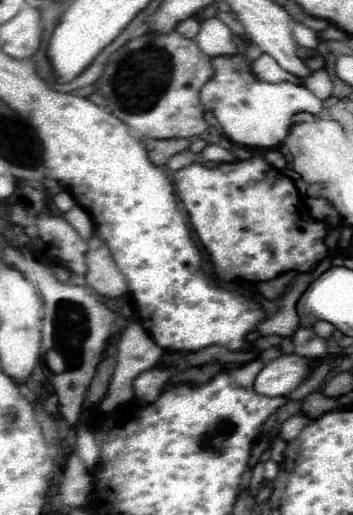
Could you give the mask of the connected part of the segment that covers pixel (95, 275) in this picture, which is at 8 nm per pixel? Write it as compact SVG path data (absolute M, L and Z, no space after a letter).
M93 234L87 244L87 284L101 296L121 298L127 292L127 284L125 276L121 276L119 268L113 264L109 246L97 234Z

